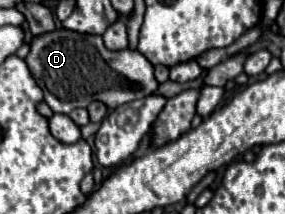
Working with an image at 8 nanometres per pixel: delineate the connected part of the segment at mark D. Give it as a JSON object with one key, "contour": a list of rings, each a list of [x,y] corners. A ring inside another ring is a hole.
{"contour":[[[57,27],[53,33],[35,37],[31,41],[31,53],[25,57],[25,61],[31,67],[37,85],[45,93],[45,103],[53,109],[53,113],[63,113],[63,115],[69,115],[77,107],[87,107],[91,101],[101,101],[109,109],[117,109],[119,105],[153,95],[159,87],[159,81],[155,79],[153,63],[137,49],[127,47],[123,51],[109,51],[103,45],[103,39],[99,35],[83,35],[83,33],[67,31],[63,27]]]}

